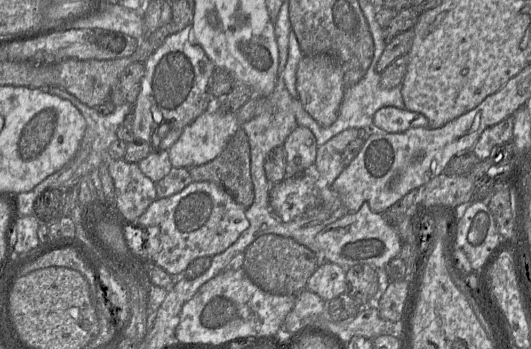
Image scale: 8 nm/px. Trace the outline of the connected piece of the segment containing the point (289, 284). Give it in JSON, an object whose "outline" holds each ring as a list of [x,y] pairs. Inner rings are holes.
{"outline":[[[265,234],[255,239],[244,251],[242,269],[260,288],[278,295],[298,295],[322,260],[313,251],[283,234]]]}

